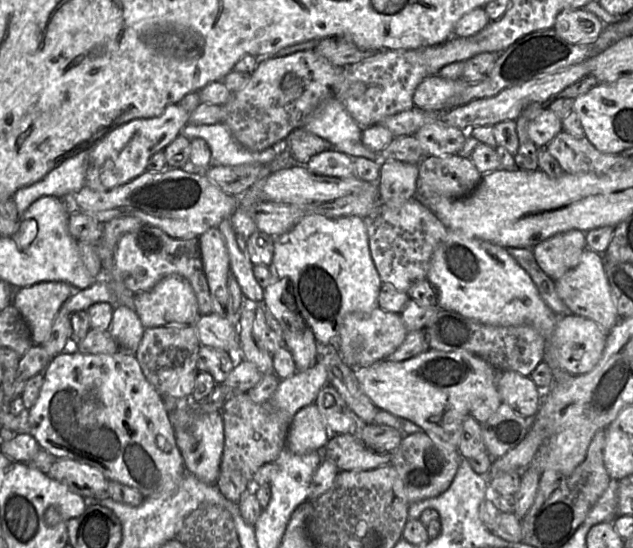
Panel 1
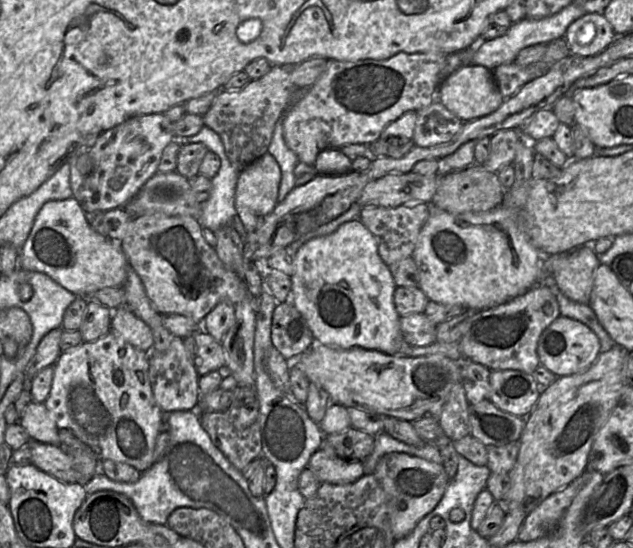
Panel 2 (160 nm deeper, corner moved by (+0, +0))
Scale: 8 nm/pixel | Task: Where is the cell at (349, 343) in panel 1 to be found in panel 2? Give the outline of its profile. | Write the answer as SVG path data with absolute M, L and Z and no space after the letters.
M410 314L400 317L400 329L404 341L416 347L431 345L437 340L437 324L426 315Z

